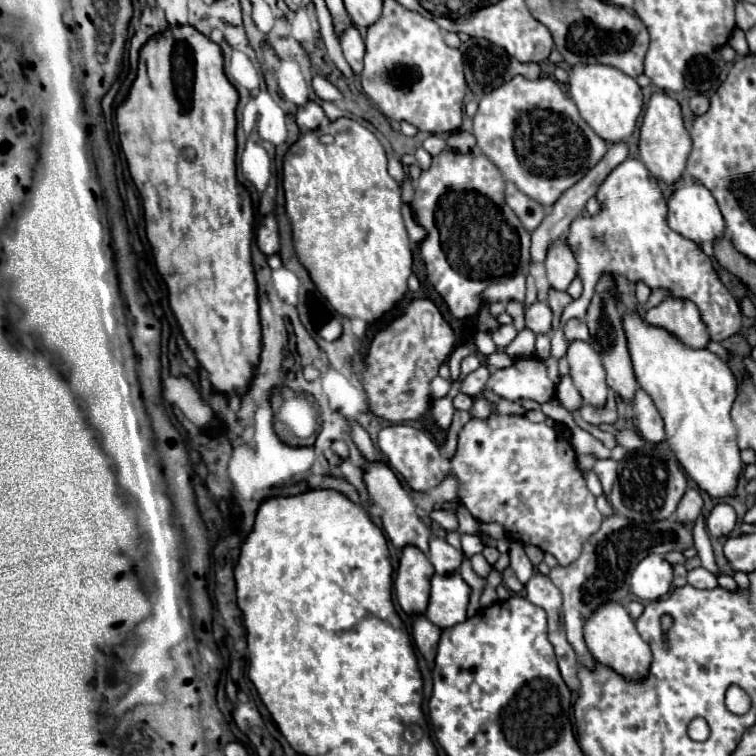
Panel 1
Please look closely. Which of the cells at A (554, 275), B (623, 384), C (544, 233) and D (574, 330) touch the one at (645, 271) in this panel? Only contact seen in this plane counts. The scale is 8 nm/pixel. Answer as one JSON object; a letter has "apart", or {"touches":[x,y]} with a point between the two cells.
{"A":{"touches":[574,255]},"B":{"touches":[594,291]},"C":{"touches":[610,172]},"D":{"touches":[566,322]}}

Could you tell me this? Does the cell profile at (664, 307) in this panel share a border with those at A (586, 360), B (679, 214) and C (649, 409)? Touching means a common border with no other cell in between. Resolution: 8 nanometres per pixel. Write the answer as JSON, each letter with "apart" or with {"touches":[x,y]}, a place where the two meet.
{"A":"apart","B":"apart","C":"apart"}

